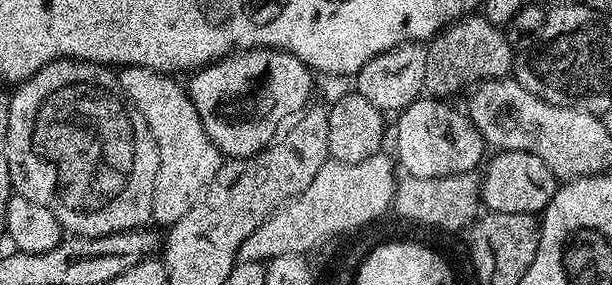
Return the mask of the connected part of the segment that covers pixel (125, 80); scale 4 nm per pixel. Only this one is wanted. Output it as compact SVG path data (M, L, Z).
M148 67L122 68L117 78L127 100L139 110L141 117L145 117L145 125L149 125L149 133L153 133L153 141L159 150L159 172L153 185L151 218L156 224L160 223L160 228L169 229L177 221L181 221L181 217L185 217L185 213L189 213L189 209L193 209L195 202L203 196L203 190L223 167L225 156L217 149L217 145L213 145L209 133L205 133L205 125L201 125L201 117L193 101L187 96L187 88L182 82L179 84L175 80L178 78L162 71L151 71Z

